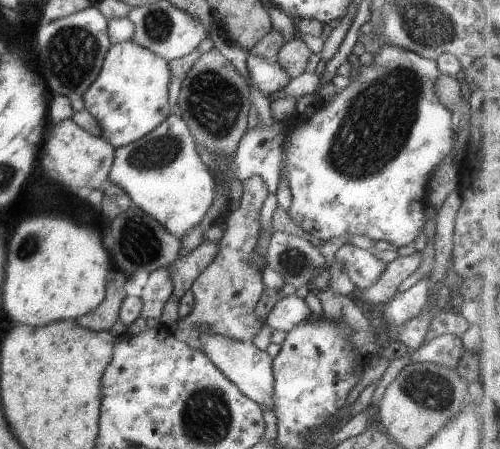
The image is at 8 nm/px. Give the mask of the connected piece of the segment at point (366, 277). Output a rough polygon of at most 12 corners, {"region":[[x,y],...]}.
{"region":[[351,244],[333,258],[353,286],[372,286],[387,265]]}

